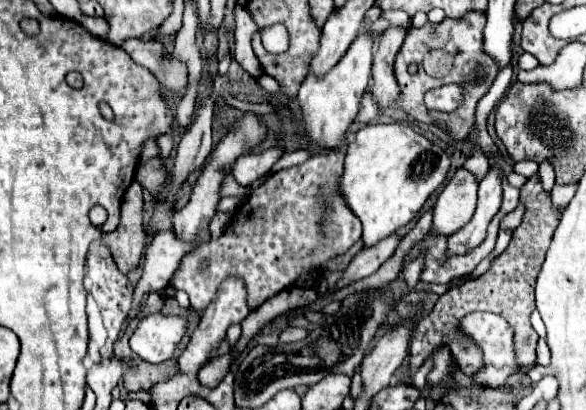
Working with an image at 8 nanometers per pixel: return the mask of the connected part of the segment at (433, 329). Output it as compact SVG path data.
M532 175L520 189L520 201L526 205L526 213L522 223L512 235L508 249L496 257L490 269L438 297L434 309L428 317L420 317L414 325L412 339L410 339L410 371L416 373L420 365L430 357L438 343L447 343L451 353L457 359L460 370L470 376L477 371L477 345L464 335L458 327L458 319L472 311L490 311L504 317L514 329L514 349L516 349L516 363L518 367L528 367L536 363L536 345L538 335L530 325L530 313L534 311L534 283L544 263L544 255L548 251L548 241L554 235L554 229L560 221L560 213L552 207L552 195L542 189L540 175Z

